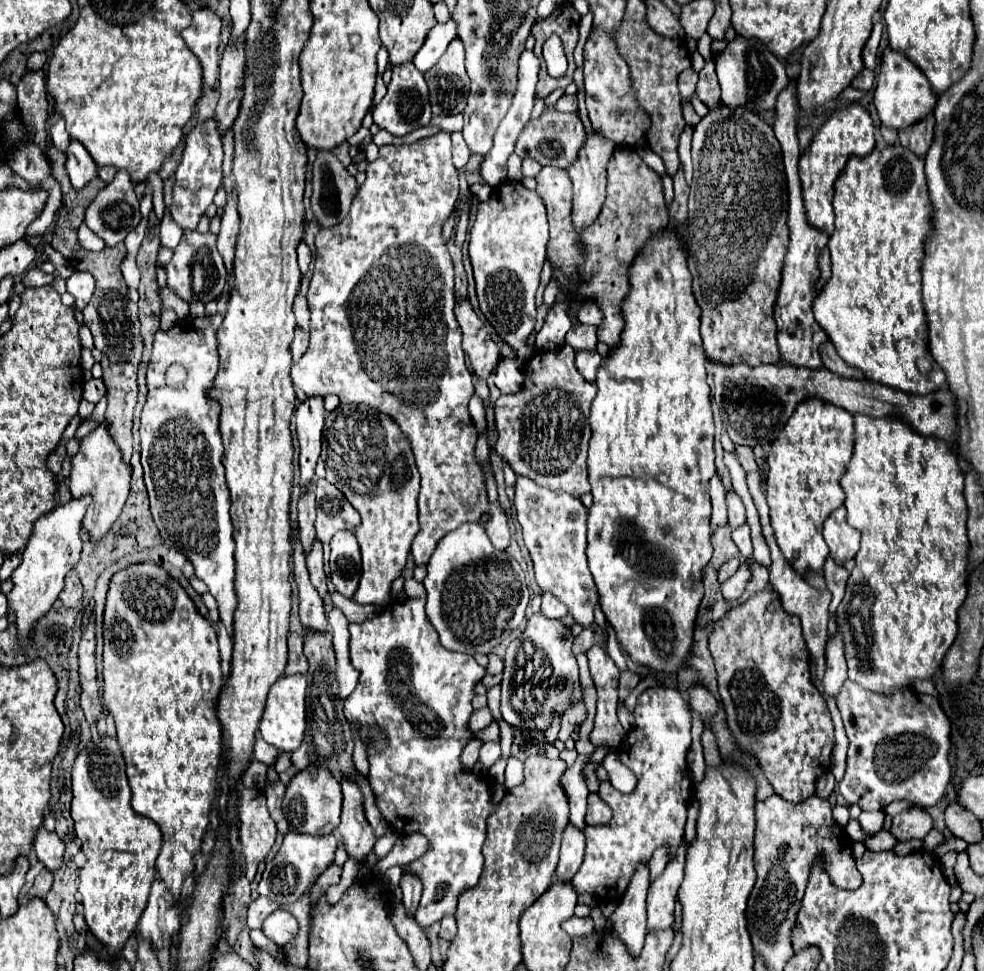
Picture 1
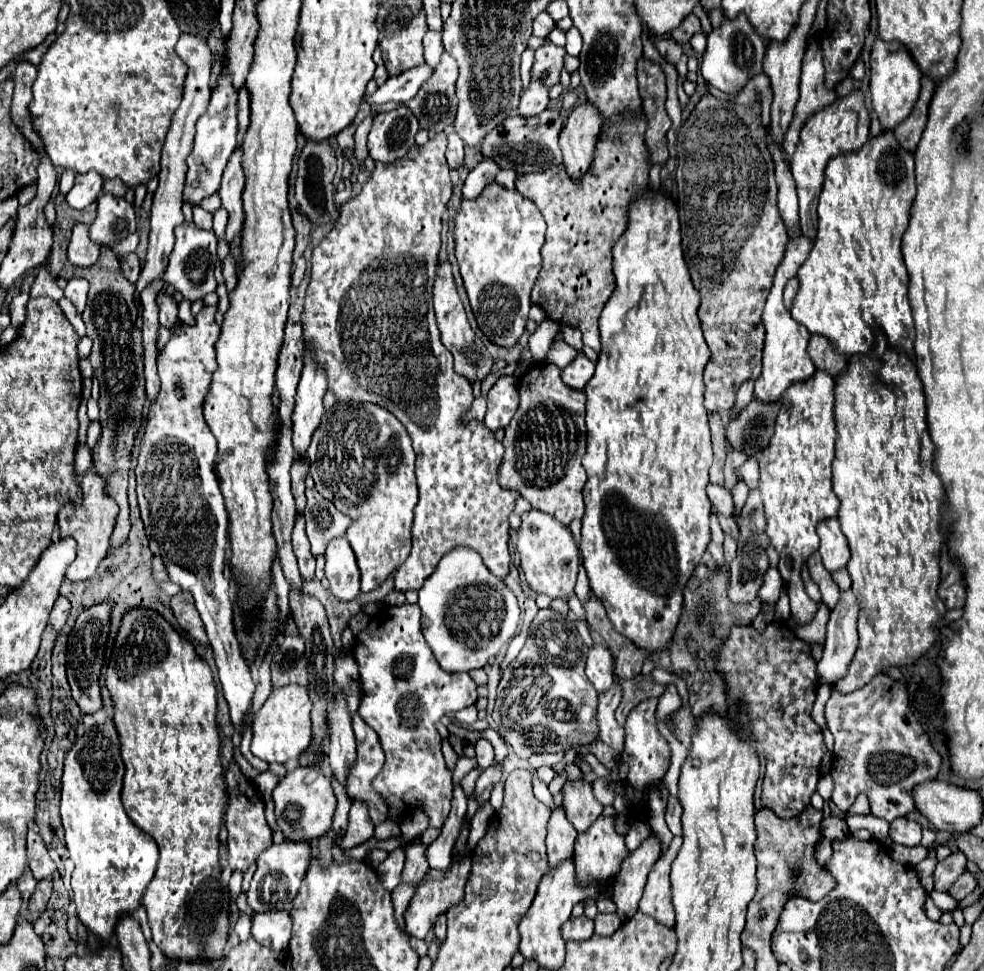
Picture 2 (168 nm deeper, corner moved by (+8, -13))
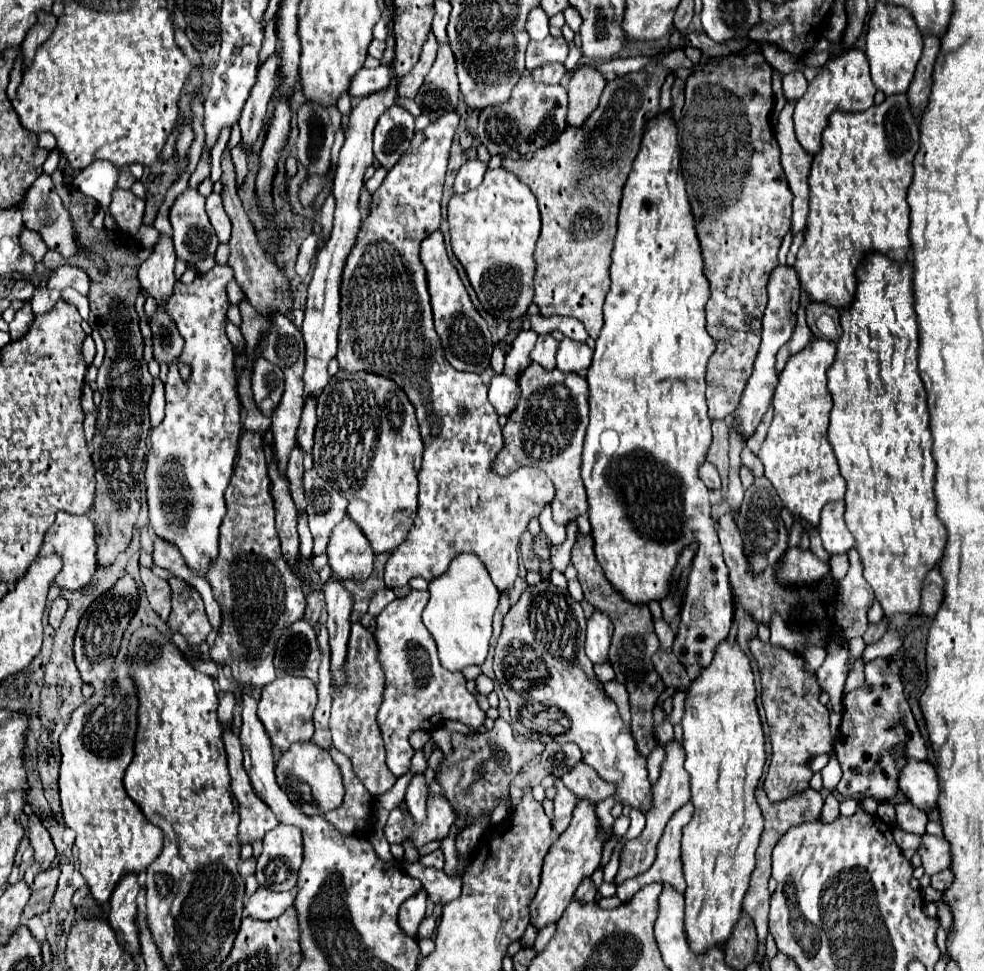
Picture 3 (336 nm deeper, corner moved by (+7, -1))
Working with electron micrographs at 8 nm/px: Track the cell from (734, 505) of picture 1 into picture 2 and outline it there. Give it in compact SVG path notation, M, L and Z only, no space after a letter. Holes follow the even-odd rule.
M707 485L707 497L715 511L723 515L733 515L733 499L731 493L723 485Z

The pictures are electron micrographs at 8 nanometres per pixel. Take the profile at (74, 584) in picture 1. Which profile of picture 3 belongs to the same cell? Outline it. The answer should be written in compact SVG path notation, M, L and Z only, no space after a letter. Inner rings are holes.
M58 595L58 597L52 601L52 605L50 605L50 617L48 617L48 621L50 621L50 625L52 625L54 629L60 625L64 613L66 613L66 599L64 599L62 595Z

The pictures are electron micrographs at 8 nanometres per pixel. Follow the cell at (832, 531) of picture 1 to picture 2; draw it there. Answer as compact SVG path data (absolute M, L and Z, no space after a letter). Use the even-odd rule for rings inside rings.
M831 517L831 519L825 519L817 525L817 535L821 539L821 545L819 545L819 553L823 557L823 565L827 571L837 571L837 569L843 569L849 561L849 545L847 545L847 539L845 535L841 533L841 527L839 527L839 519L837 517Z

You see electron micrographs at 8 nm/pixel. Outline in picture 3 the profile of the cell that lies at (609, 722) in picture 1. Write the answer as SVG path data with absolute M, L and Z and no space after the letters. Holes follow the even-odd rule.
M594 611L594 615L588 619L588 631L586 631L586 655L594 665L608 661L610 641L612 641L612 623L610 619Z

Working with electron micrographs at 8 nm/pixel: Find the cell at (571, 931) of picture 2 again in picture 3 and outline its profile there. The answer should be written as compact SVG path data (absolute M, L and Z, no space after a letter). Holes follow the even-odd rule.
M584 879L582 883L580 883L580 887L576 889L576 901L580 901L580 903L592 903L594 901L594 897L596 897L596 887L592 885L592 881L590 879Z

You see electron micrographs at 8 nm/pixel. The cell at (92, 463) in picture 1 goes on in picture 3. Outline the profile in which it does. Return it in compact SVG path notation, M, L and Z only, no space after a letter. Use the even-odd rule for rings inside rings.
M58 511L54 525L50 527L50 531L46 533L46 541L52 543L54 551L62 555L62 571L56 577L56 583L64 589L80 589L86 583L90 583L96 567L98 567L98 545L96 545L96 525L90 519L88 513L84 515L72 515L66 511Z

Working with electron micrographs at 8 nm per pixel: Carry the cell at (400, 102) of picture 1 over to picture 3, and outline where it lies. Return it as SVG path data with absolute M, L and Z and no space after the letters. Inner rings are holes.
M390 107L376 123L374 129L374 157L386 169L406 153L414 135L414 117L404 107Z

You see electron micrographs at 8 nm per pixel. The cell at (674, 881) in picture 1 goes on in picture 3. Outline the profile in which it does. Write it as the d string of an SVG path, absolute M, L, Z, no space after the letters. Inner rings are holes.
M686 803L668 821L658 843L658 855L656 855L654 865L646 873L634 879L628 879L617 886L616 895L622 902L630 900L638 890L654 881L668 883L678 893L684 893L686 883L682 877L682 863L680 863L680 837L682 837L682 827L690 819L692 819L692 807L690 803Z

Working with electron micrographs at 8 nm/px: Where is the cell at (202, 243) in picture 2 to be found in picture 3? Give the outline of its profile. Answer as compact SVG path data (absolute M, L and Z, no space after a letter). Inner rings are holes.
M186 189L182 195L178 195L178 199L174 201L174 205L170 209L170 223L174 229L176 255L178 255L178 259L186 261L190 267L194 267L194 263L216 253L218 237L204 211L204 197L196 189Z

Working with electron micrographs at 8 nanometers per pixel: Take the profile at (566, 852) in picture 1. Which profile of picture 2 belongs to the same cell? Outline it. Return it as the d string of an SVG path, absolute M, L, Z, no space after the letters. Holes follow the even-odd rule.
M553 809L551 811L551 819L549 819L549 827L547 827L549 835L547 835L547 855L549 855L549 867L557 867L561 861L565 861L567 857L573 857L573 845L575 845L575 837L577 831L575 827L567 821L565 811Z

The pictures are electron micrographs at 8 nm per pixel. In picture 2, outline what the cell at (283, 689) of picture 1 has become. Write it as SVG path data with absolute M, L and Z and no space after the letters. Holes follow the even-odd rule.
M287 685L281 689L273 689L263 707L253 715L251 753L267 763L277 761L283 764L287 772L295 770L299 765L299 757L313 739L309 713L311 713L311 699L305 687Z

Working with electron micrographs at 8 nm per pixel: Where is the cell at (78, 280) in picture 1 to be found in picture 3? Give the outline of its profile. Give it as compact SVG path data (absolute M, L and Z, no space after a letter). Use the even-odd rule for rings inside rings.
M62 265L62 267L58 267L58 269L52 273L52 277L50 277L50 281L48 281L48 287L50 287L50 289L60 289L60 291L66 289L66 287L72 287L72 289L76 289L78 293L88 295L90 279L88 279L86 271L80 269L80 267Z

